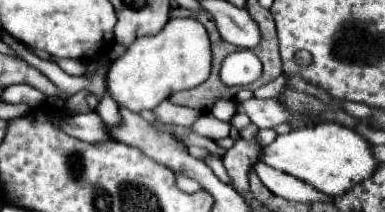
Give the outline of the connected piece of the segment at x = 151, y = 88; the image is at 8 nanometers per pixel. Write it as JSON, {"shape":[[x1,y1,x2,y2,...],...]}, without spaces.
{"shape":[[171,18,155,36,141,36,125,56,115,60,107,74,107,90,119,108,135,114,155,110,165,98,205,82,211,70,211,48,207,30,193,18]]}

